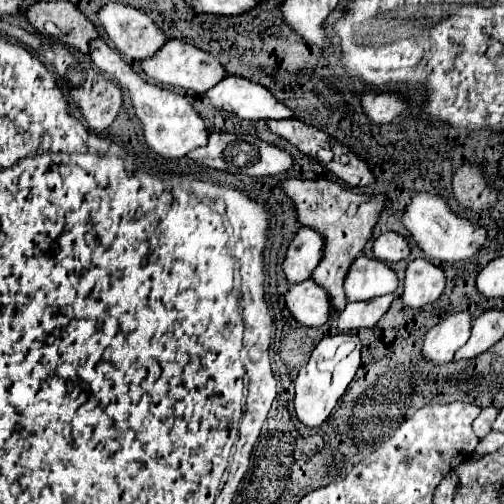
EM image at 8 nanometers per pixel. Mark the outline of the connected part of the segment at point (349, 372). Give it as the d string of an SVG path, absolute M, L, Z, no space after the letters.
M339 333L321 339L319 345L313 349L311 359L305 367L301 367L297 381L295 381L295 413L297 419L305 427L319 427L333 411L339 397L345 393L347 385L355 377L361 365L361 341L353 333Z

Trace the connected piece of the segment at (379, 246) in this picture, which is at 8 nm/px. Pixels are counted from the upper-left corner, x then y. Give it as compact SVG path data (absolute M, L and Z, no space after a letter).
M393 231L381 233L373 243L373 255L375 255L375 259L387 261L387 263L401 261L401 259L405 259L409 255L407 239L393 233Z

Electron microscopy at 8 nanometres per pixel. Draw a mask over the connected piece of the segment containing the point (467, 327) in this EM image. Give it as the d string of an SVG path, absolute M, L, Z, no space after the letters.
M457 313L435 325L423 341L421 355L433 365L445 365L453 359L455 351L463 347L471 333L471 317L467 313Z

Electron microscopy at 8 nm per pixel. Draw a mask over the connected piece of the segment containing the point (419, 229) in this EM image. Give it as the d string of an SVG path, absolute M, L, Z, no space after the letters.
M415 193L405 207L401 215L401 225L411 233L415 239L417 247L429 257L429 259L439 259L439 261L463 261L469 259L477 253L477 249L483 245L487 233L485 229L473 225L467 219L457 217L447 203L431 193Z

